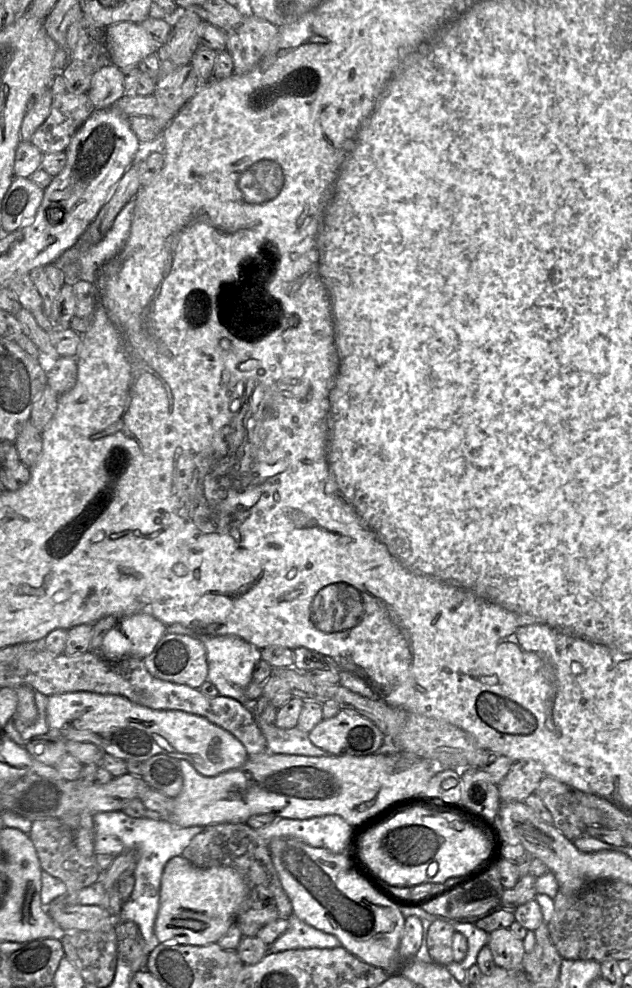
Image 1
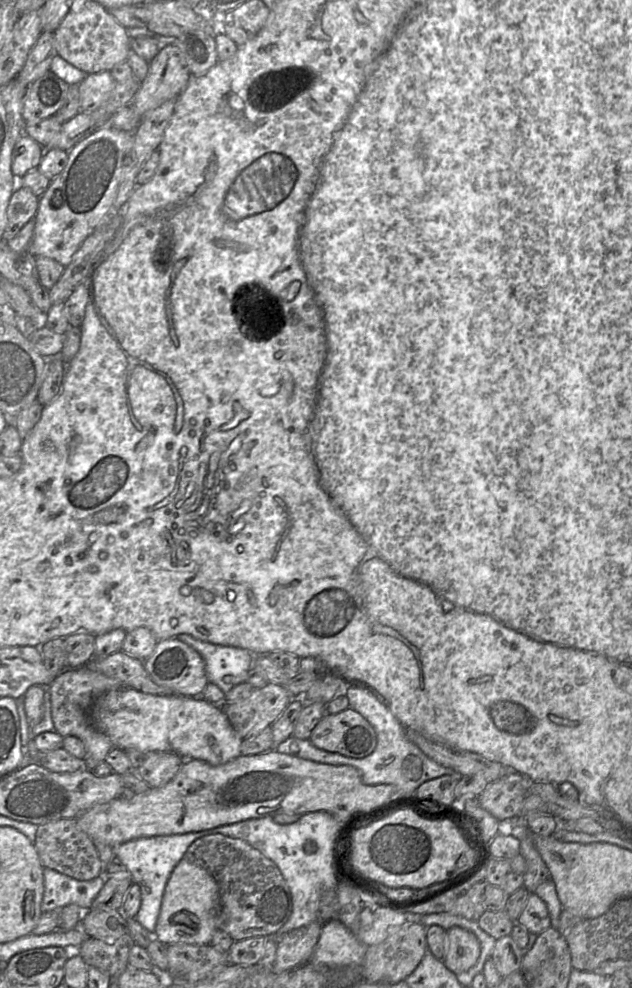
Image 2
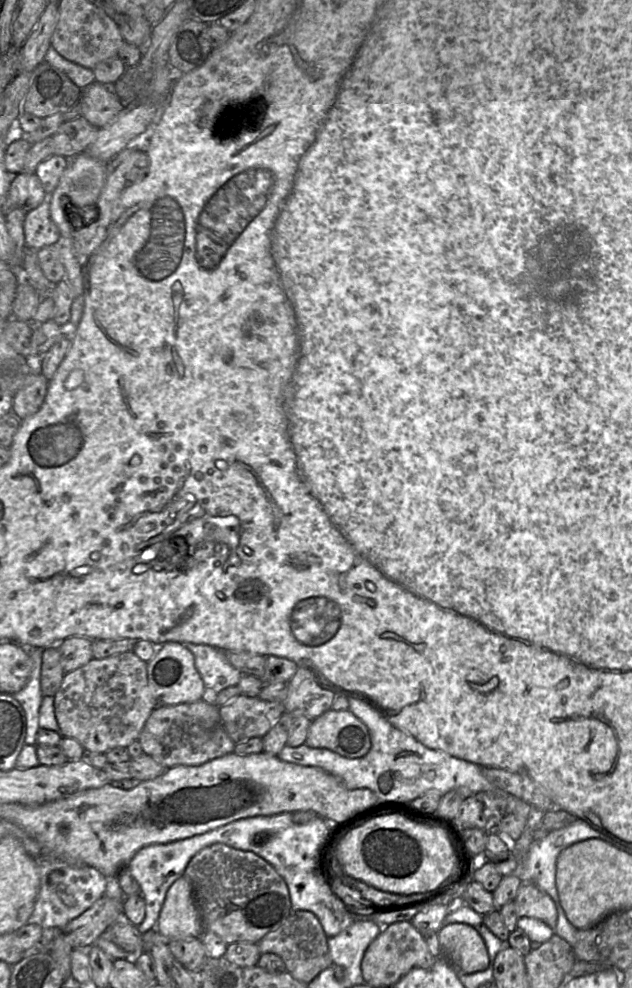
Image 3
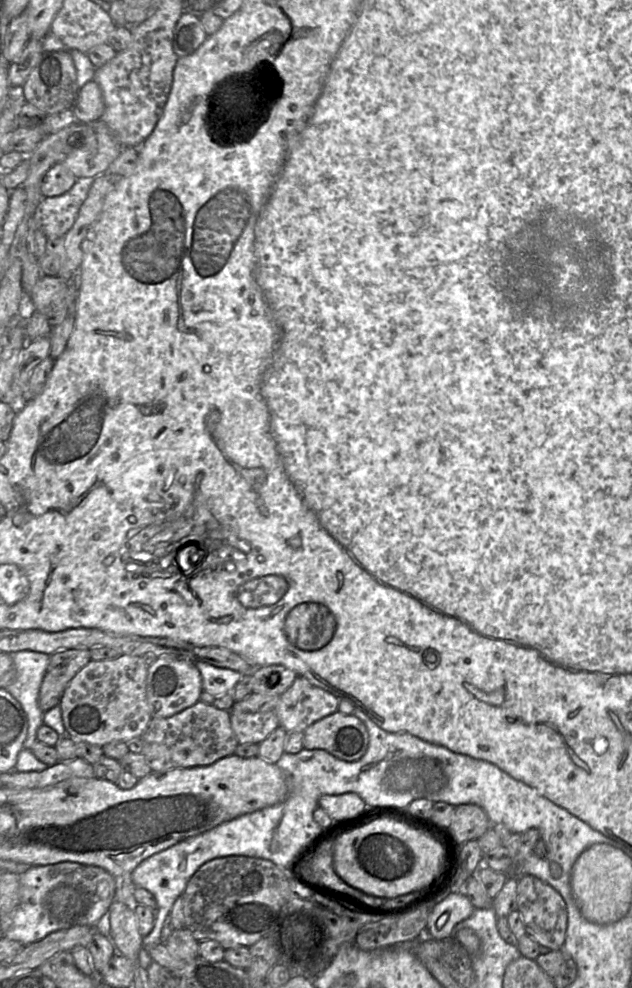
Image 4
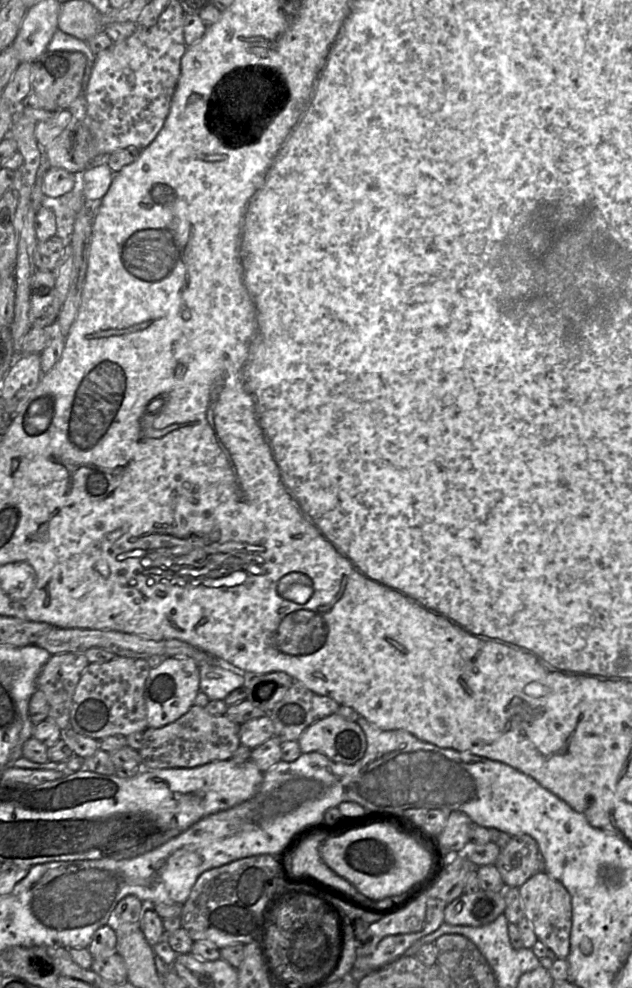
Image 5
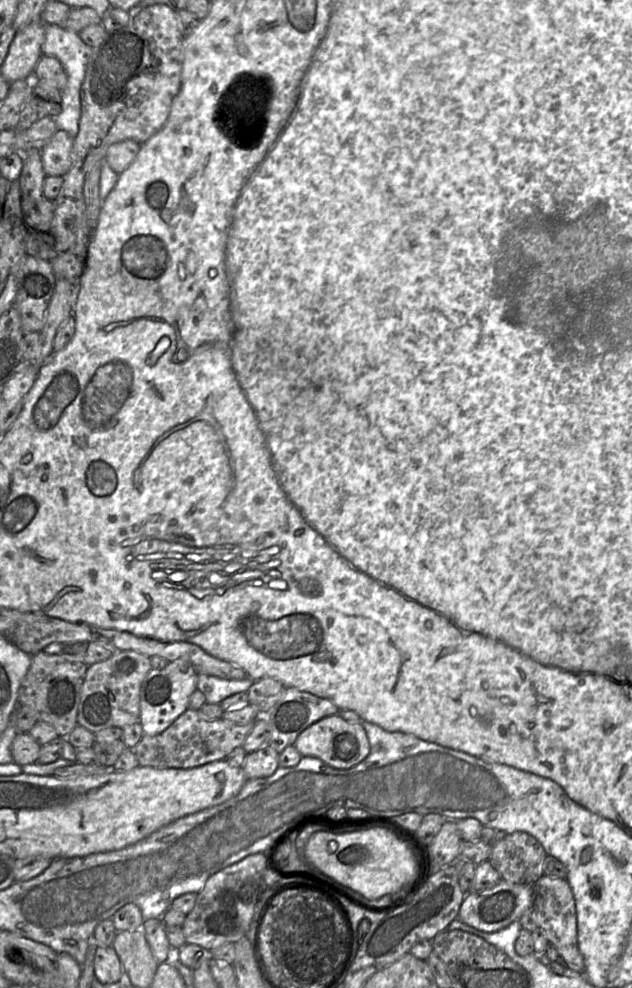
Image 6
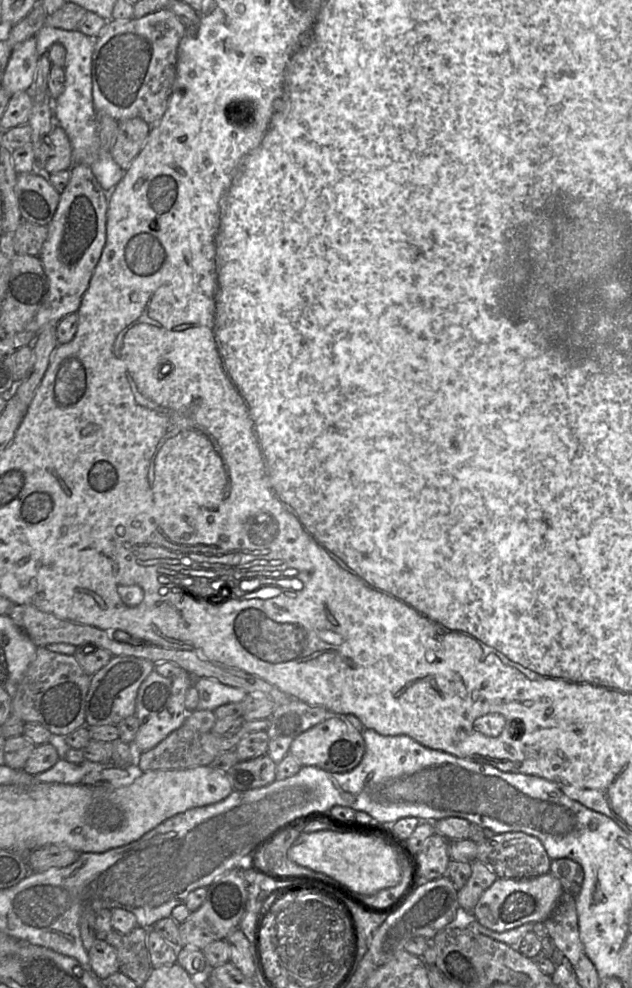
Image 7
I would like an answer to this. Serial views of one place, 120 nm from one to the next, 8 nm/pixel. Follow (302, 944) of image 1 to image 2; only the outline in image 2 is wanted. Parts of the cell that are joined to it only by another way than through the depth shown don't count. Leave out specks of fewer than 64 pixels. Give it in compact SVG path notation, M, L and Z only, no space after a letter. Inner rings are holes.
M329 920L322 926L310 961L328 967L362 966L366 950L343 923Z

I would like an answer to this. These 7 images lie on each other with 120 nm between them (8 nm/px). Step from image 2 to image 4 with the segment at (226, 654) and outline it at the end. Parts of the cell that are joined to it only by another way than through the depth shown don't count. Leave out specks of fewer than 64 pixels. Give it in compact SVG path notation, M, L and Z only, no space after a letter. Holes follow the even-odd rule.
M196 661L195 665L201 674L202 689L215 698L230 693L242 676L238 671L216 667L203 661Z

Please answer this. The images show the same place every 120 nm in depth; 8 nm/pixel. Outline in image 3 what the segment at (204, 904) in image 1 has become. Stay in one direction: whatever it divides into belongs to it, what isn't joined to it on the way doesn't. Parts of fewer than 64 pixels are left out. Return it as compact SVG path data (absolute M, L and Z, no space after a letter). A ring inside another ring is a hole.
M184 876L178 878L167 891L157 931L168 940L200 938L204 933L192 886Z

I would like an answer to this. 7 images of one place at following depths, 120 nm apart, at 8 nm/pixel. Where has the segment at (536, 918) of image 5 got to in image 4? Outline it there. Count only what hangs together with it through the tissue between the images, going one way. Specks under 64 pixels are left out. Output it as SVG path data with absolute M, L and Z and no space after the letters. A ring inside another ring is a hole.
M532 875L518 877L518 911L525 924L526 935L550 950L563 949L567 930L567 907L563 897L547 883Z

